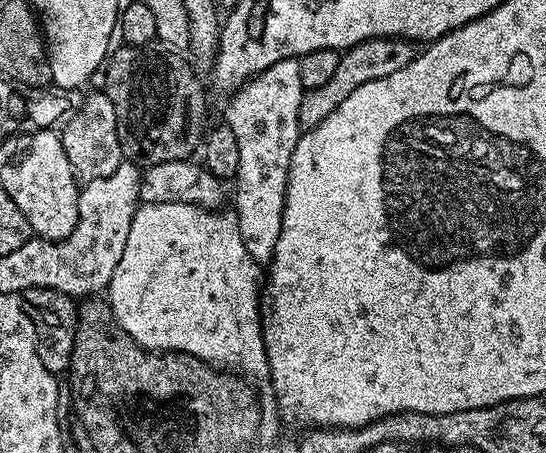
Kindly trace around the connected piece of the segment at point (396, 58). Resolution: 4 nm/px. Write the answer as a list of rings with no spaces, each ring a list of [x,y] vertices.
[[[374,37],[353,45],[351,49],[343,50],[338,71],[334,71],[334,79],[330,79],[330,83],[326,83],[322,88],[313,89],[307,94],[304,104],[300,106],[301,122],[319,123],[326,120],[350,94],[358,91],[362,83],[386,79],[386,75],[402,71],[402,67],[413,61],[416,54],[417,50],[411,40],[398,37]]]

